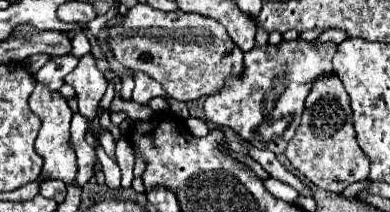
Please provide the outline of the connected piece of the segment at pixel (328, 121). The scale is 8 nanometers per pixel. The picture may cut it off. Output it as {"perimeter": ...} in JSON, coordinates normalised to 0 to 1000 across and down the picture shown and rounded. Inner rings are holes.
{"perimeter":[[[851,358],[810,377],[810,406],[785,462],[785,528],[774,547],[769,613],[759,613],[728,726],[744,774],[764,811],[774,811],[800,868],[862,915],[872,915],[887,877],[944,840],[949,755],[913,670],[903,509],[872,368]]]}

